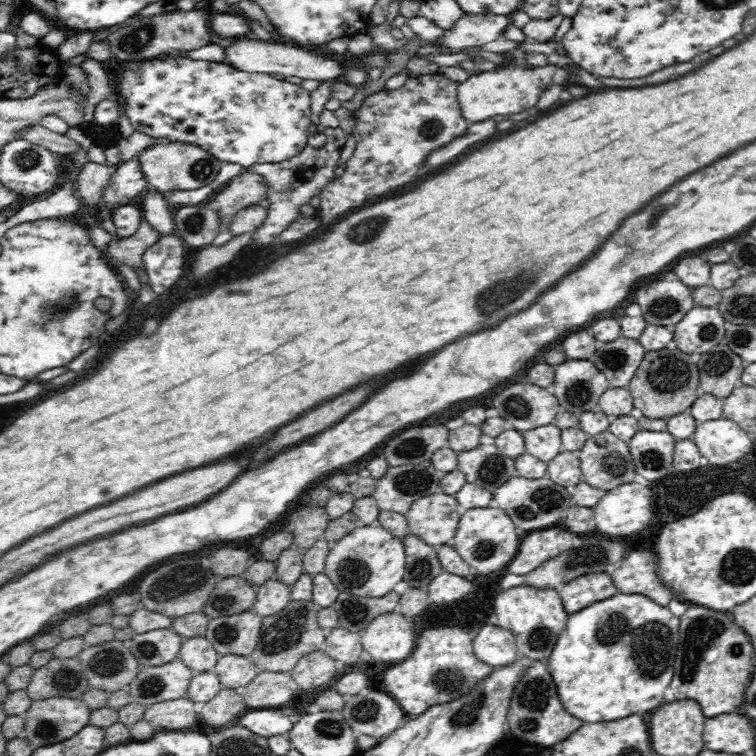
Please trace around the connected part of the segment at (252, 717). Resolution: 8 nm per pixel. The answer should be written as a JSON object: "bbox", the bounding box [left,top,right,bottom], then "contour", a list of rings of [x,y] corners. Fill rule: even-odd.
{"bbox":[238,709,293,740],"contour":[[[250,709],[238,722],[266,740],[268,736],[285,735],[293,727],[289,714],[286,716],[282,710]]]}

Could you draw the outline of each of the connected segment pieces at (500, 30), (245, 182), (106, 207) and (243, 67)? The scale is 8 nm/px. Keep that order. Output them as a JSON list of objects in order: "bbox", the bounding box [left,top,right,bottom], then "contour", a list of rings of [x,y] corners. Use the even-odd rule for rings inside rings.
[{"bbox":[441,14,511,52],"contour":[[[464,14],[456,21],[453,29],[444,31],[441,47],[461,52],[464,48],[483,46],[496,42],[511,26],[511,17],[496,14]]]},{"bbox":[210,170,268,228],"contour":[[[245,170],[242,174],[235,176],[224,190],[216,194],[210,206],[219,210],[226,228],[230,218],[239,210],[250,205],[258,205],[262,200],[267,199],[268,189],[265,176]]]},{"bbox":[99,157,148,235],"contour":[[[139,157],[119,163],[112,173],[111,183],[104,191],[104,202],[100,209],[108,214],[107,219],[99,225],[108,235],[117,234],[116,227],[112,222],[112,212],[124,204],[130,204],[134,196],[138,196],[142,190],[148,189],[148,182],[140,170]]]},{"bbox":[225,40,345,81],"contour":[[[237,40],[236,44],[225,48],[225,62],[238,70],[249,73],[282,74],[282,76],[298,76],[303,80],[341,81],[345,66],[339,61],[302,50],[293,44],[281,41]]]}]

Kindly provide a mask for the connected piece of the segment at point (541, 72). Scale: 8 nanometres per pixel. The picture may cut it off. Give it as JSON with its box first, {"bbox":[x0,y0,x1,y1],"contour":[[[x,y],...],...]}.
{"bbox":[457,62,556,123],"contour":[[[551,62],[534,69],[526,69],[518,65],[503,65],[495,71],[472,74],[457,88],[458,105],[460,105],[462,117],[469,123],[477,123],[492,119],[494,116],[514,115],[527,109],[532,110],[540,94],[552,83],[554,74],[556,74],[556,66]]]}

